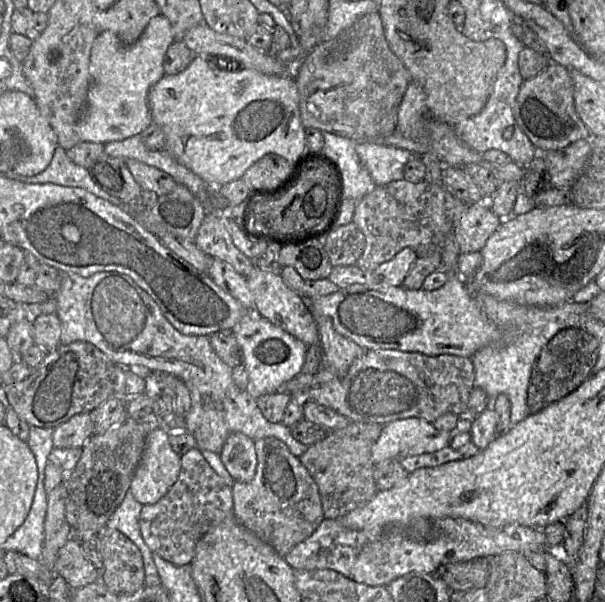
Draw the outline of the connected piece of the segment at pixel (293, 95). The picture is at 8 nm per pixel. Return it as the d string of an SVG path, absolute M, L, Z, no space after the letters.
M195 54L190 64L183 71L175 75L164 75L159 81L157 81L151 87L148 93L148 105L149 105L149 109L150 109L151 116L152 116L152 122L157 124L164 132L164 135L165 135L165 148L164 149L166 149L179 163L187 167L189 170L191 170L201 179L203 179L209 185L214 185L214 186L220 186L220 185L241 179L241 177L243 176L243 174L249 167L251 167L255 162L257 162L259 159L261 159L263 156L267 154L276 154L278 156L281 156L287 159L288 161L295 161L297 158L301 158L302 156L306 154L310 154L310 152L306 149L305 128L301 123L300 111L299 111L299 93L298 93L298 88L297 88L295 78L292 78L289 76L267 75L259 71L246 69L246 68L238 68L235 70L235 69L232 69L232 64L228 65L223 60L219 60L219 59L228 59L228 58Z

